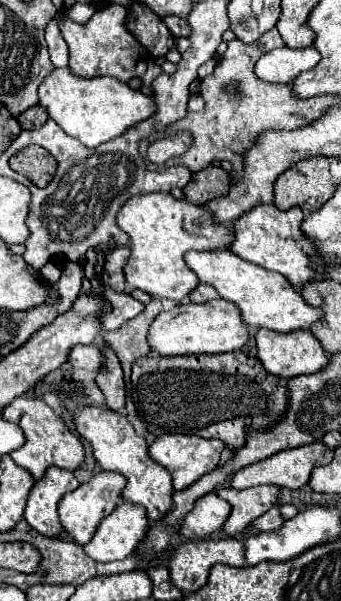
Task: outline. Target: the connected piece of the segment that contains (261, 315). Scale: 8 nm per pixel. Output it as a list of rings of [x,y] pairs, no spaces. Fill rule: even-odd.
[[[190,251],[186,253],[186,265],[198,275],[202,283],[214,285],[222,299],[236,303],[242,311],[242,319],[246,325],[266,327],[278,333],[290,333],[298,329],[310,329],[312,323],[322,319],[322,309],[308,305],[286,277],[248,263],[232,251]]]

